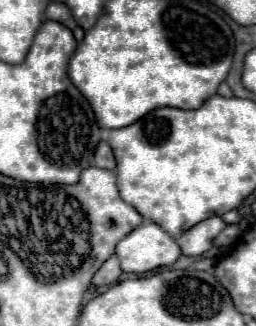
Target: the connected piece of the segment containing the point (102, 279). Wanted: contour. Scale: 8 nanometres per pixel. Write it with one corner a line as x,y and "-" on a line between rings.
112,256
112,258
108,258
108,260
102,264
102,268
94,274
92,284
94,284
94,286
108,286
108,284
114,284
114,282
118,282
120,274
122,274
120,262
118,262
116,256

